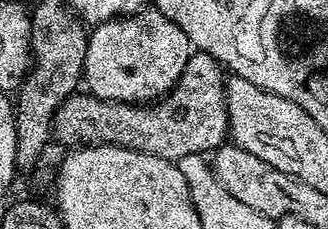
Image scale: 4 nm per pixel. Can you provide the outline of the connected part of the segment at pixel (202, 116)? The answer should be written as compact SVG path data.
M196 51L175 87L158 102L122 104L99 100L90 94L70 96L55 112L53 136L56 141L71 144L67 146L116 144L119 148L132 148L172 162L185 158L185 154L214 153L229 136L225 69L209 54Z

